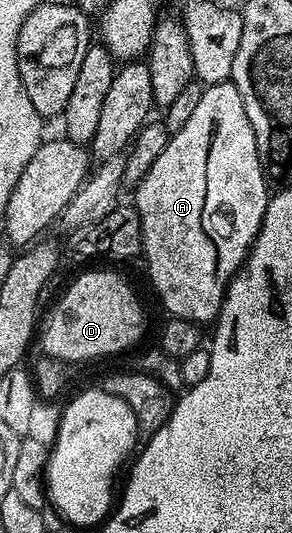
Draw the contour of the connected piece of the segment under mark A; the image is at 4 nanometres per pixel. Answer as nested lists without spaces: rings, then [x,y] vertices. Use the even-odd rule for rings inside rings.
[[[230,79],[204,85],[198,108],[182,131],[169,136],[166,147],[135,186],[134,208],[140,216],[140,249],[148,260],[148,277],[164,304],[165,314],[195,321],[204,327],[215,322],[228,290],[228,282],[244,265],[248,250],[262,227],[270,185],[260,162],[254,127],[246,116],[246,103]]]

